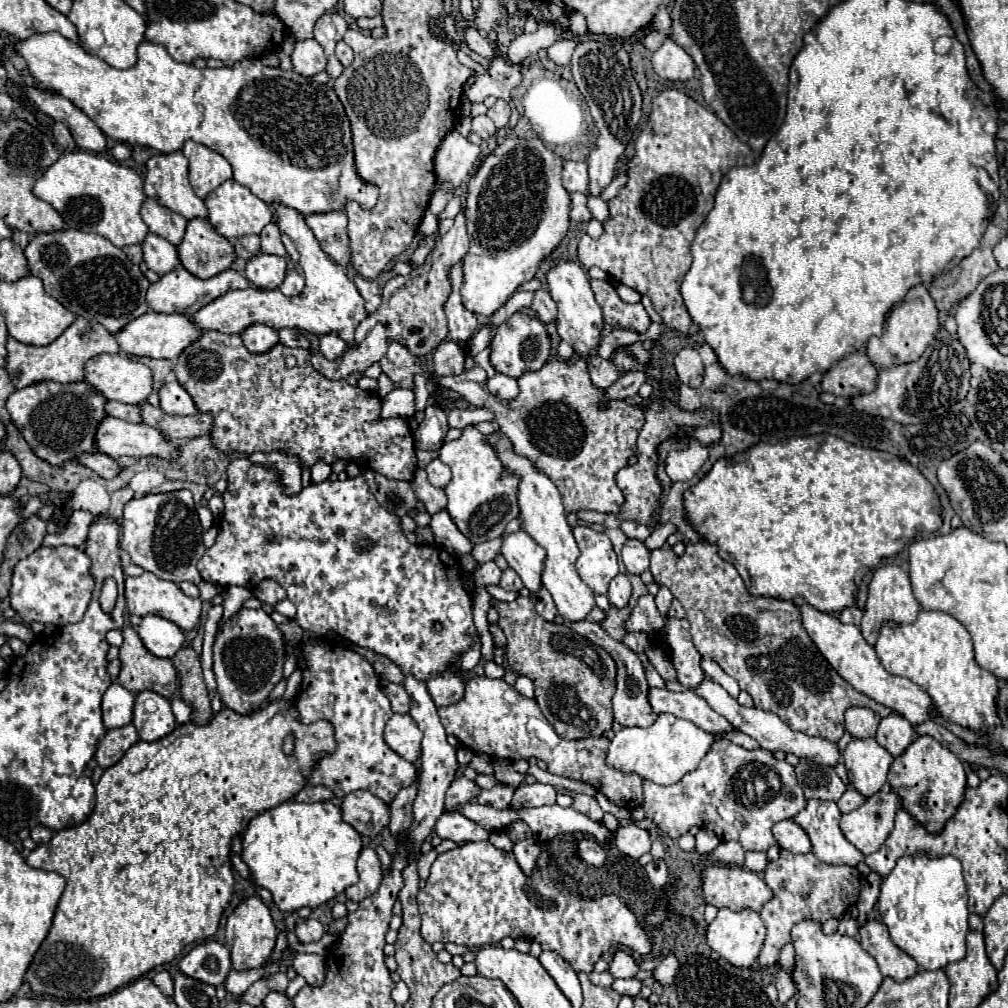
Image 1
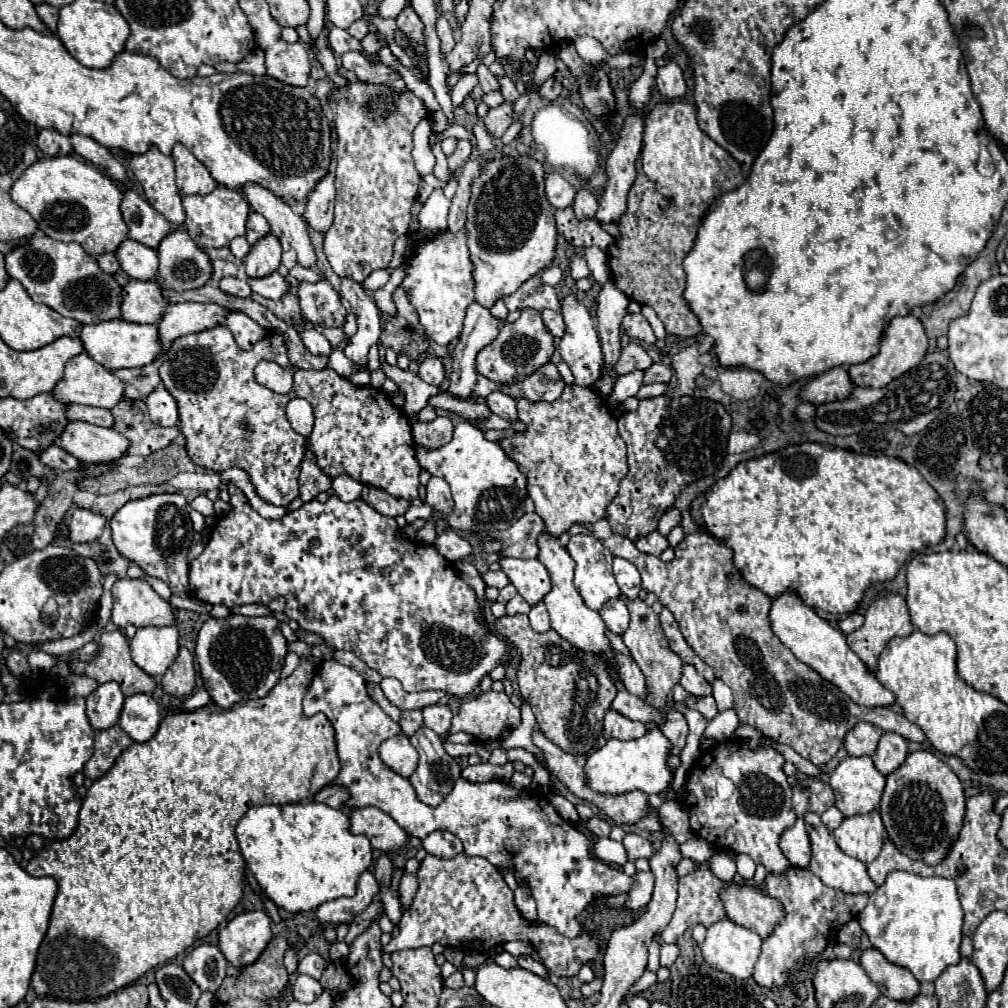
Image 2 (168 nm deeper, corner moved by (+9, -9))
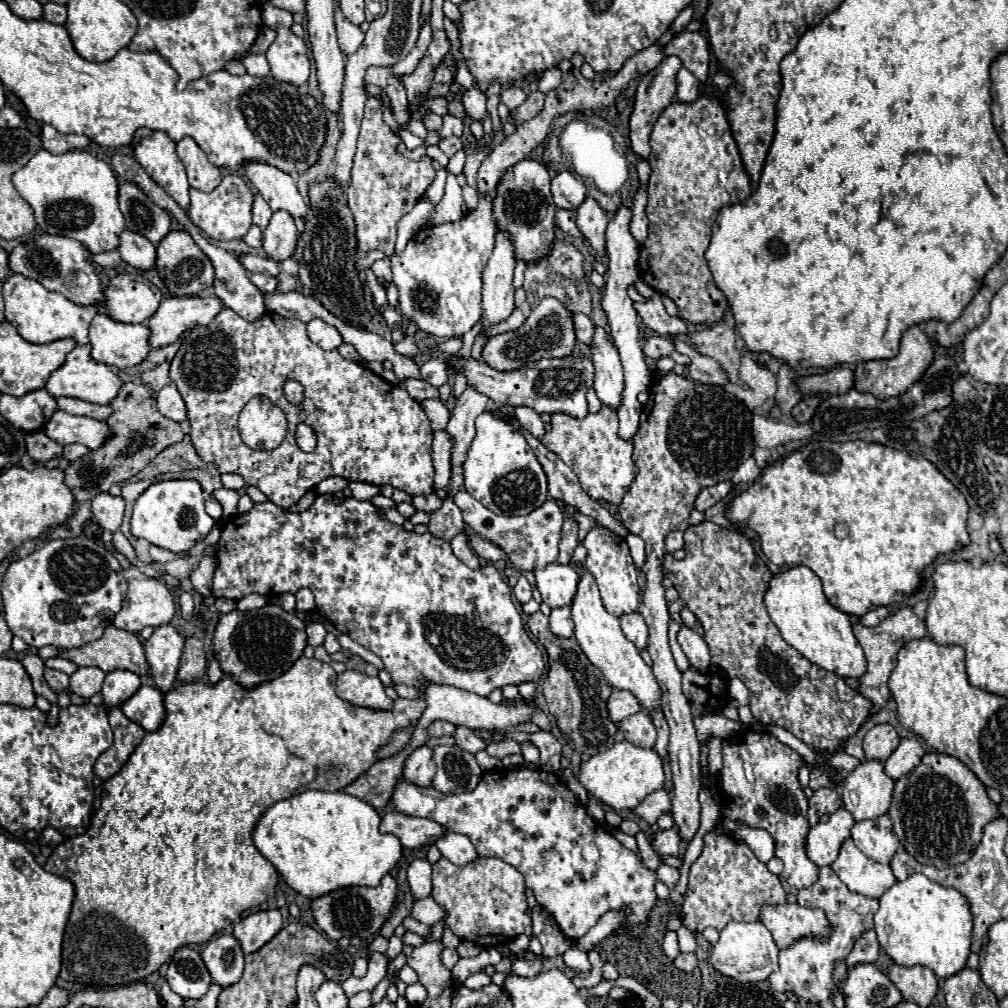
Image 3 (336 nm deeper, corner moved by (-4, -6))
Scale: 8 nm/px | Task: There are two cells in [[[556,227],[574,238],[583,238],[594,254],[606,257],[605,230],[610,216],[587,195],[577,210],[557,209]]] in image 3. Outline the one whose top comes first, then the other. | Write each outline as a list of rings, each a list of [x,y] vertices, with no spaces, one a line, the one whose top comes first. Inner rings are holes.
[[[589,195],[575,211],[576,225],[585,236],[586,244],[594,254],[599,256],[600,252],[600,257],[606,257],[605,230],[610,219],[609,214]]]
[[[557,209],[555,215],[556,227],[574,238],[585,239],[585,236],[582,235],[581,230],[576,225],[576,215],[575,210]]]

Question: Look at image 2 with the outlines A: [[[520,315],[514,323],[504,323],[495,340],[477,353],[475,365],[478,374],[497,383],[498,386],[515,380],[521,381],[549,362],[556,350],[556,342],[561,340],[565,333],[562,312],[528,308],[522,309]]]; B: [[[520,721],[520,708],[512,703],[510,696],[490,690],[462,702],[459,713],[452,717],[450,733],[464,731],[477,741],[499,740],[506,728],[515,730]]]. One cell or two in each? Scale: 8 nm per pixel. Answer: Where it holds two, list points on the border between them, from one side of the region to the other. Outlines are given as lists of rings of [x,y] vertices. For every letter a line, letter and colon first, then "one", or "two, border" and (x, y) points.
A: two, border (541, 310), (539, 315), (543, 324), (556, 341)
B: one

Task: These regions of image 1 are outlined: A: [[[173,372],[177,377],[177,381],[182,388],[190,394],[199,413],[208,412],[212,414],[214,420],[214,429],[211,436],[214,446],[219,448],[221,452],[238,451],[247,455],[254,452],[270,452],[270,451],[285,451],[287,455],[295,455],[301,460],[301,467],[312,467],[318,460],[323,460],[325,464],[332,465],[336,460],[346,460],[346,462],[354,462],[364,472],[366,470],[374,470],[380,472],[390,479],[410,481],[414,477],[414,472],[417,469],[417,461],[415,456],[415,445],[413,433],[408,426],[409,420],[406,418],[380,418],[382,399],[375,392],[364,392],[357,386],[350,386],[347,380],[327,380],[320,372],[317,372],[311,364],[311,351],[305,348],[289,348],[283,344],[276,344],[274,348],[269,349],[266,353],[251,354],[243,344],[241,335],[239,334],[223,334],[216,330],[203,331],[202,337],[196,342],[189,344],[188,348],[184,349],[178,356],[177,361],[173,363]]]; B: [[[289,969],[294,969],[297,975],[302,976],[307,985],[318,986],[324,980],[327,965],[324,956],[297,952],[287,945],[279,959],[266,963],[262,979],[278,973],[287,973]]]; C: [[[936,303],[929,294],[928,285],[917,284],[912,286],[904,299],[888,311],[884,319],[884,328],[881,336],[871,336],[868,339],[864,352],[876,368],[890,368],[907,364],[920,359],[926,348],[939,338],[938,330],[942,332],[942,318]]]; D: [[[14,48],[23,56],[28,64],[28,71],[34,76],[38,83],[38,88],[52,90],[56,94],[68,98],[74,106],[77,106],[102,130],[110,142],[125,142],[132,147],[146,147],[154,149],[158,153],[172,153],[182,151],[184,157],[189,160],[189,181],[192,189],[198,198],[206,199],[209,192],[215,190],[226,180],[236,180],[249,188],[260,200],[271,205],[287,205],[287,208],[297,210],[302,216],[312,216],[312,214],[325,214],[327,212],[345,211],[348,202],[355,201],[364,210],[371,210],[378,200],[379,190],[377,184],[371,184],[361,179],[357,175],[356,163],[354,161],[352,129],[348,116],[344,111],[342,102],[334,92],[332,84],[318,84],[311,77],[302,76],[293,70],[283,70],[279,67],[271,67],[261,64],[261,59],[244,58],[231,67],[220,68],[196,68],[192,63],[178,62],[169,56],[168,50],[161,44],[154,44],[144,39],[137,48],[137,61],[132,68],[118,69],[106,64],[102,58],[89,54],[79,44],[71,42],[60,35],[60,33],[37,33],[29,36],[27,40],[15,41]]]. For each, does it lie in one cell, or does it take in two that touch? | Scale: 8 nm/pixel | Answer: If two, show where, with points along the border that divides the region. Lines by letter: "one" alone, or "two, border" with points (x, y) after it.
A: one
B: one
C: one
D: two, border (181, 150), (181, 147), (188, 139), (207, 145), (217, 151), (229, 163), (233, 178)

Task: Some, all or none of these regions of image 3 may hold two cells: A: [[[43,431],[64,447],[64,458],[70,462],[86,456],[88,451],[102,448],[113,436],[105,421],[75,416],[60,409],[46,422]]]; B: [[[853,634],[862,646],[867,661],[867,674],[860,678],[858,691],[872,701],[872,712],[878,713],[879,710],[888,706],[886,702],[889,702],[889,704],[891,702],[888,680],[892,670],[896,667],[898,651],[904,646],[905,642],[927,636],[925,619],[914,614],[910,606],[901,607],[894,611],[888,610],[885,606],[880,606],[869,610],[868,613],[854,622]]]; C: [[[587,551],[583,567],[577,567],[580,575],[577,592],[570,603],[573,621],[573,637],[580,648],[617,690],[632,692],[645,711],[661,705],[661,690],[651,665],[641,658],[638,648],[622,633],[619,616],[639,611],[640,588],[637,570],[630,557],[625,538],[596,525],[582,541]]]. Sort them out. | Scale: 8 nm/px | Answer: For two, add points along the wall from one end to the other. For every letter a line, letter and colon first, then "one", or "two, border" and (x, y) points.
A: two, border (64, 447), (69, 443), (82, 443), (89, 450)
B: two, border (892, 612), (873, 626), (866, 626), (857, 620)
C: two, border (583, 567), (593, 576), (605, 609), (618, 617)

